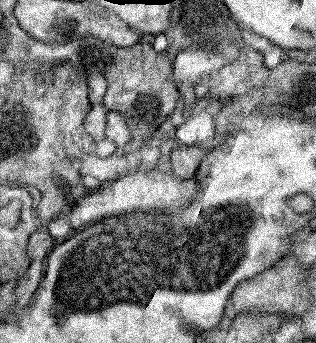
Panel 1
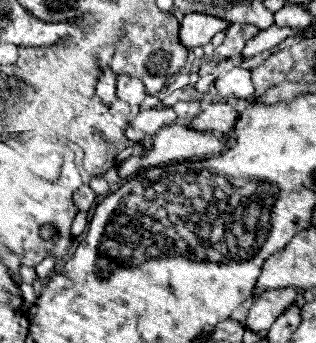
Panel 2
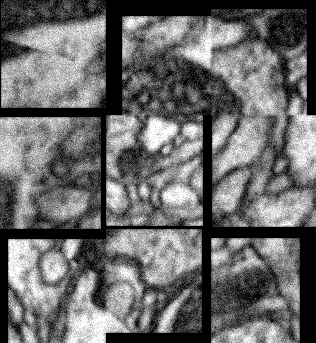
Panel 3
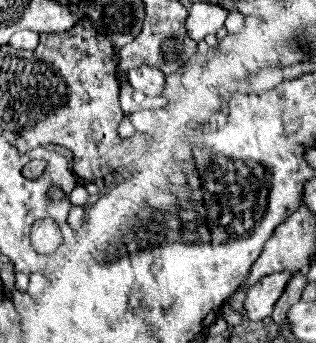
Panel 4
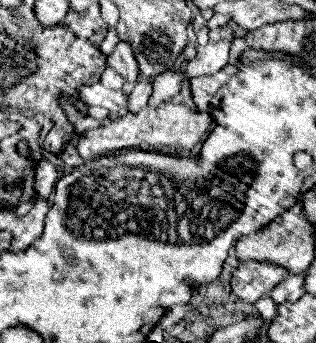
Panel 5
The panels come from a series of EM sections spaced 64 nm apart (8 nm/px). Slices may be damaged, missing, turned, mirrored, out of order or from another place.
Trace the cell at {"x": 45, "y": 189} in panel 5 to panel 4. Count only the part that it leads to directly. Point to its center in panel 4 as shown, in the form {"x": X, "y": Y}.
{"x": 79, "y": 197}

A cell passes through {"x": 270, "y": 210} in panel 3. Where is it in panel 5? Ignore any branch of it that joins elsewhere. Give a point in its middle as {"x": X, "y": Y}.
{"x": 298, "y": 324}

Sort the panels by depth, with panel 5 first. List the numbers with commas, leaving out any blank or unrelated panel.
5, 1, 2, 4, 3

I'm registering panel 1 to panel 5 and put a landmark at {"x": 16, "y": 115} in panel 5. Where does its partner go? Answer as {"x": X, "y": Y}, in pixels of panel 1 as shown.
{"x": 6, "y": 186}

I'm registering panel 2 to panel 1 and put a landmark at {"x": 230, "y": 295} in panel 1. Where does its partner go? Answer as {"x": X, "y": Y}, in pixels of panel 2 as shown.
{"x": 264, "y": 267}

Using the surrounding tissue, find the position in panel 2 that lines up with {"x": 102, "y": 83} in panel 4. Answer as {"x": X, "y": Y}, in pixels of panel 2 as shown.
{"x": 87, "y": 91}

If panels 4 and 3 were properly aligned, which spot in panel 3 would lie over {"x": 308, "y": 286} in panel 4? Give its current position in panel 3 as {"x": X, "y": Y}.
{"x": 276, "y": 178}

